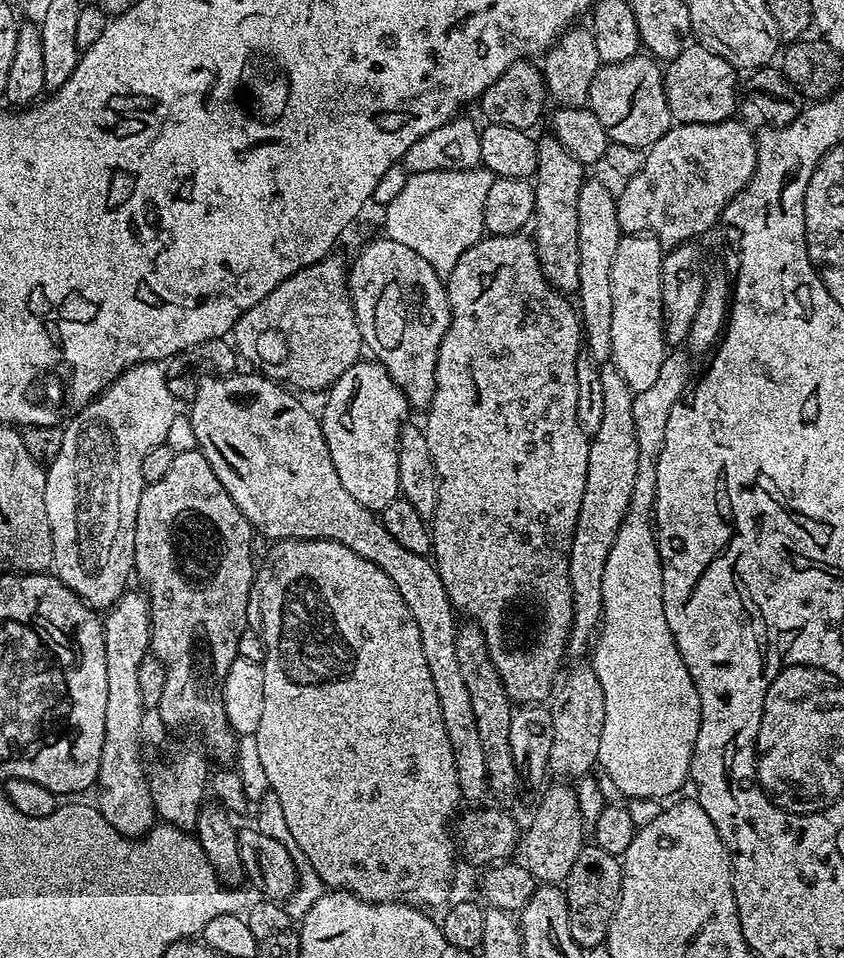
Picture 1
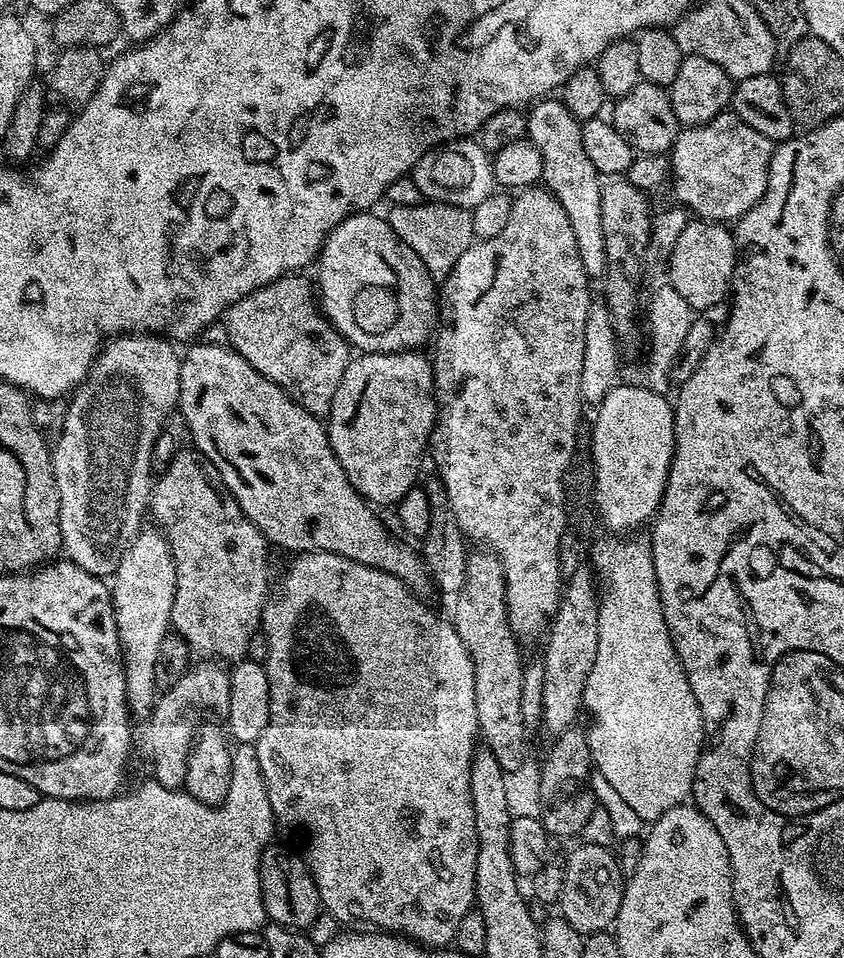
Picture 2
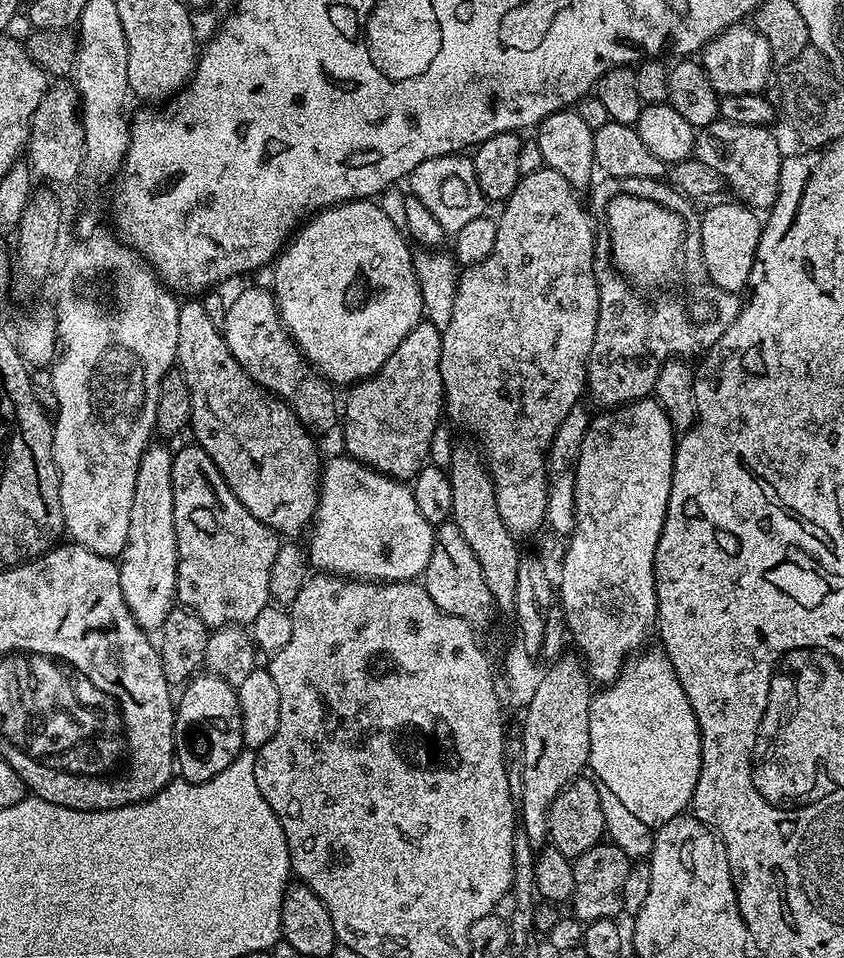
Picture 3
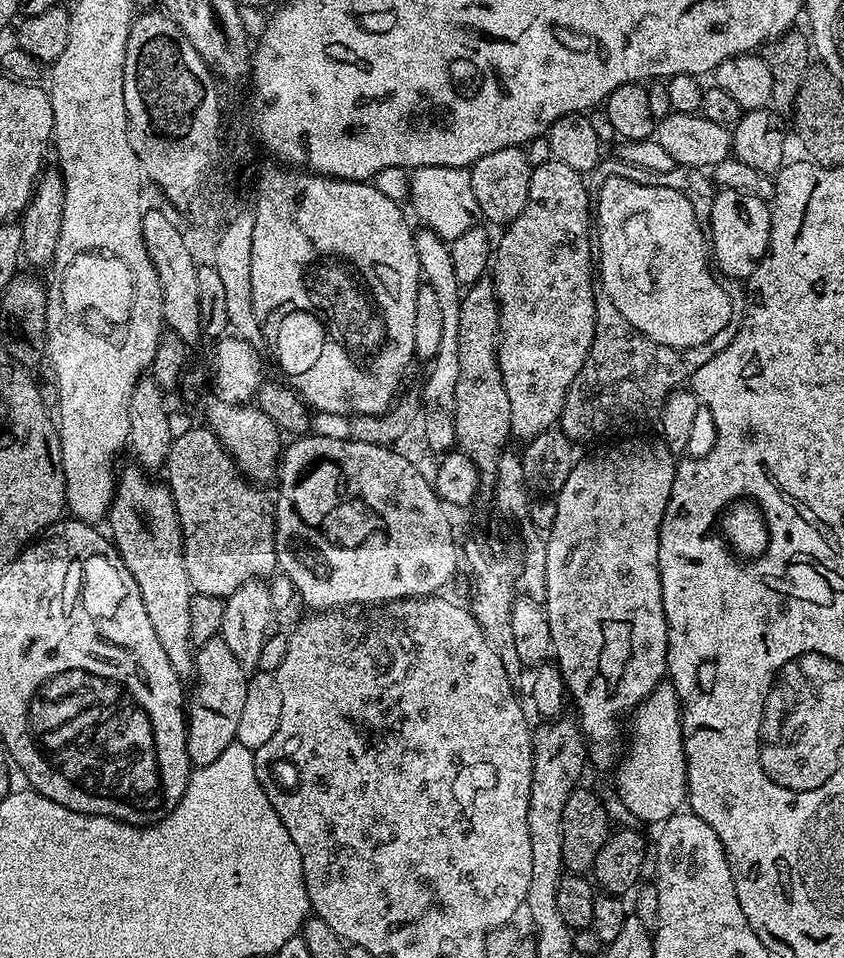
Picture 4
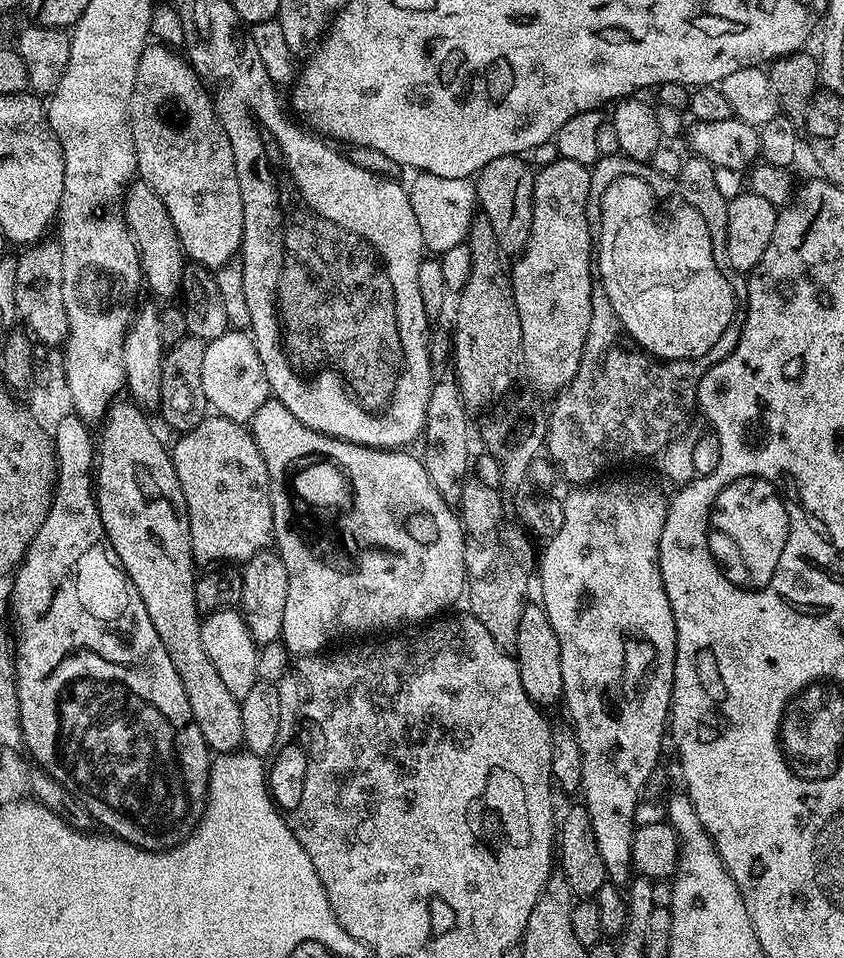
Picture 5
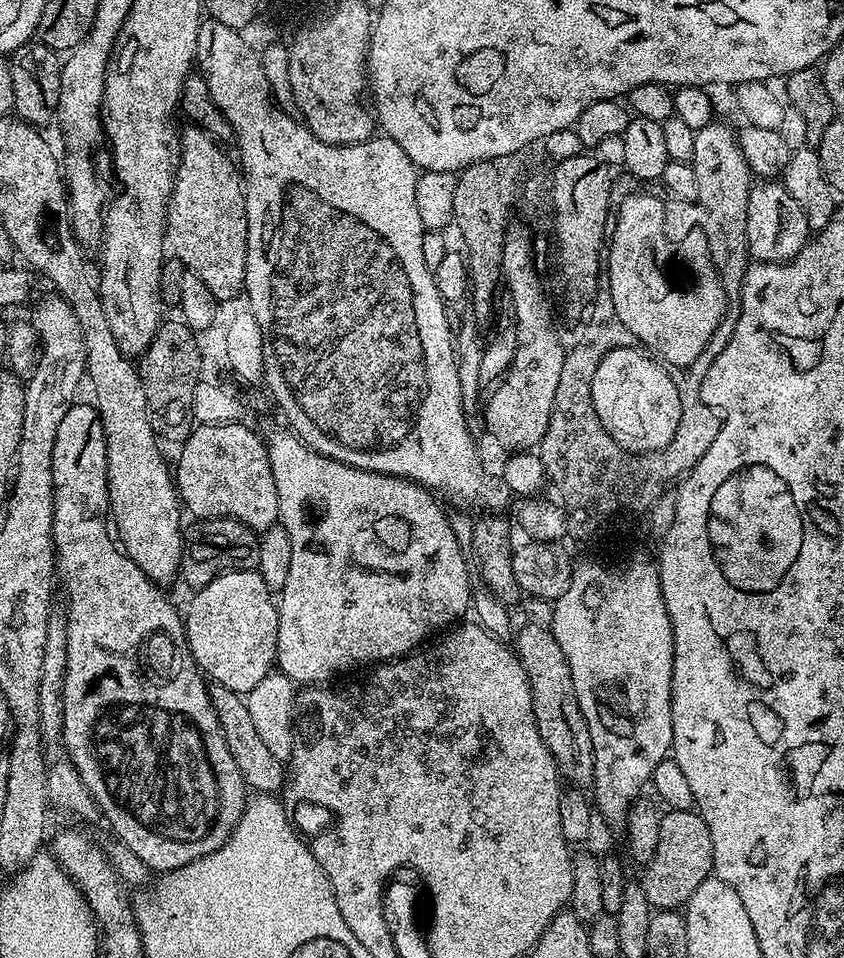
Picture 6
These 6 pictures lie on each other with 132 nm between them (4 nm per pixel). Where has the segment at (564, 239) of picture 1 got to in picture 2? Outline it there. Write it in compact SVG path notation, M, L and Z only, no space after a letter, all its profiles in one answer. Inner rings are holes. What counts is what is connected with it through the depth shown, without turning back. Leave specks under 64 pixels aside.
M540 98L527 109L526 119L528 121L527 139L531 140L533 146L542 154L542 184L548 191L562 202L562 210L566 210L566 218L570 218L570 227L574 229L574 242L578 242L578 254L582 258L582 266L589 278L603 277L606 270L606 247L602 234L602 177L597 172L594 162L590 162L586 154L586 146L582 146L581 121L566 110L563 100L559 98Z

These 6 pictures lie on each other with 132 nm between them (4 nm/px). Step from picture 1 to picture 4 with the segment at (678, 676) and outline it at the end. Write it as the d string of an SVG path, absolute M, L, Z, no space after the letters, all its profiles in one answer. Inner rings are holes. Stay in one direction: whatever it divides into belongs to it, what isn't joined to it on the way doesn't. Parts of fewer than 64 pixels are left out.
M662 682L641 702L635 712L631 713L632 745L628 753L623 753L616 772L615 795L626 804L637 821L645 820L648 824L663 825L664 821L676 815L685 807L688 794L688 763L684 753L684 731L680 721L680 699L671 682Z

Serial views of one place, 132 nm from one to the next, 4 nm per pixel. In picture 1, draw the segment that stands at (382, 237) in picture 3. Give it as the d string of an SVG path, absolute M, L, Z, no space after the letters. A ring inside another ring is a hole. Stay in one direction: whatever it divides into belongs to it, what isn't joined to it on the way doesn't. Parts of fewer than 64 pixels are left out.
M379 238L380 240L372 240L360 253L356 256L356 261L351 261L348 271L348 290L352 299L354 314L358 318L358 330L362 330L362 338L364 339L365 349L379 362L384 369L390 374L390 378L394 378L394 382L404 391L404 396L408 399L409 405L413 409L427 409L428 404L434 398L434 390L436 389L436 363L438 362L438 350L442 346L442 338L446 334L446 330L450 326L450 302L448 301L448 290L445 281L434 270L434 266L430 266L430 262L426 262L414 250L409 250L407 246L402 246L402 242L394 242L387 238Z

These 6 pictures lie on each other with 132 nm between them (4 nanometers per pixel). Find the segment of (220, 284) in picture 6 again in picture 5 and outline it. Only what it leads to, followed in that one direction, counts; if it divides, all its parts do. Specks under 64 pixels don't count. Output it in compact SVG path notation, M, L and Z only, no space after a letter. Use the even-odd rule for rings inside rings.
M159 42L145 47L138 62L136 89L128 103L128 121L132 127L139 179L148 183L158 198L162 198L180 239L183 255L191 263L213 270L237 259L240 244L244 241L244 215L234 150L230 150L230 138L226 138L226 130L222 130L222 122L216 117L207 88L179 51Z

